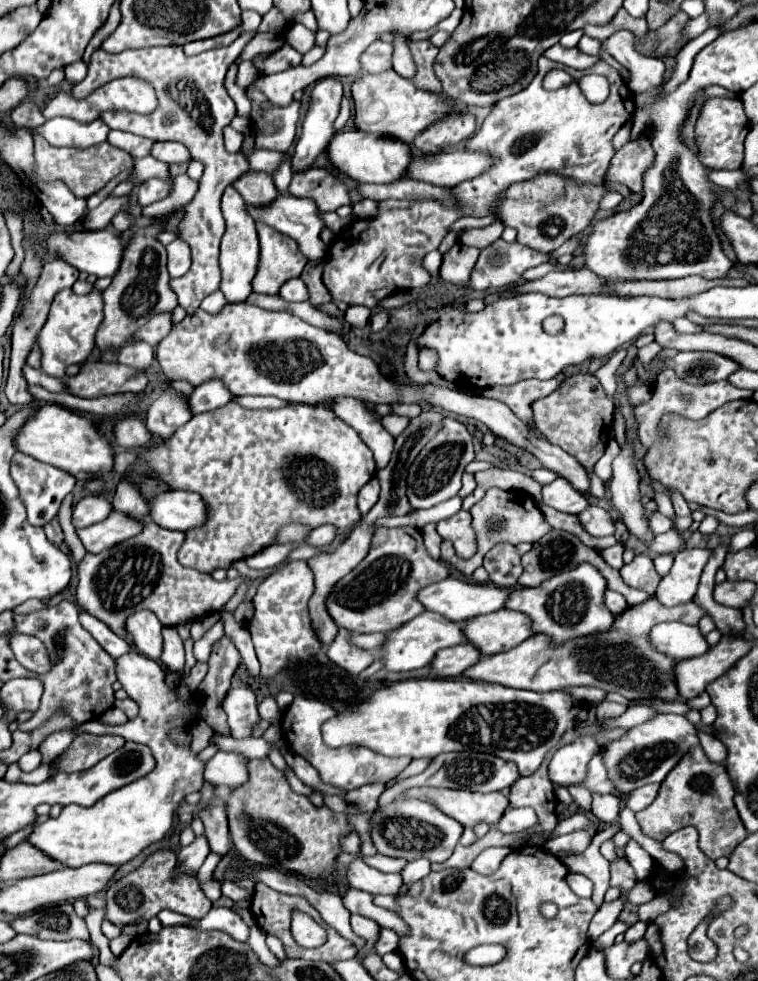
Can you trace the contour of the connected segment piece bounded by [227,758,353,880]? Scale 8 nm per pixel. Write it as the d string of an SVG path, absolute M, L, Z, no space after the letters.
M257 758L257 760L249 760L247 762L247 770L249 770L249 780L231 790L229 800L227 800L227 818L229 818L229 834L231 840L235 844L235 848L239 850L239 854L253 862L253 864L265 864L271 868L279 868L279 870L287 870L287 872L299 872L307 878L327 878L331 880L331 872L335 866L335 856L339 854L339 838L349 832L353 826L347 822L347 818L343 814L337 814L329 808L315 808L309 804L309 800L301 794L295 794L283 772L277 770L269 758Z

